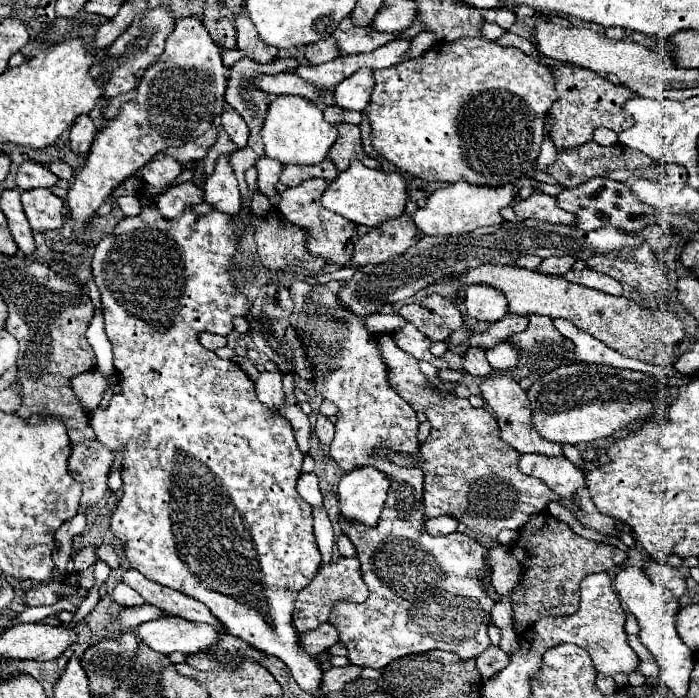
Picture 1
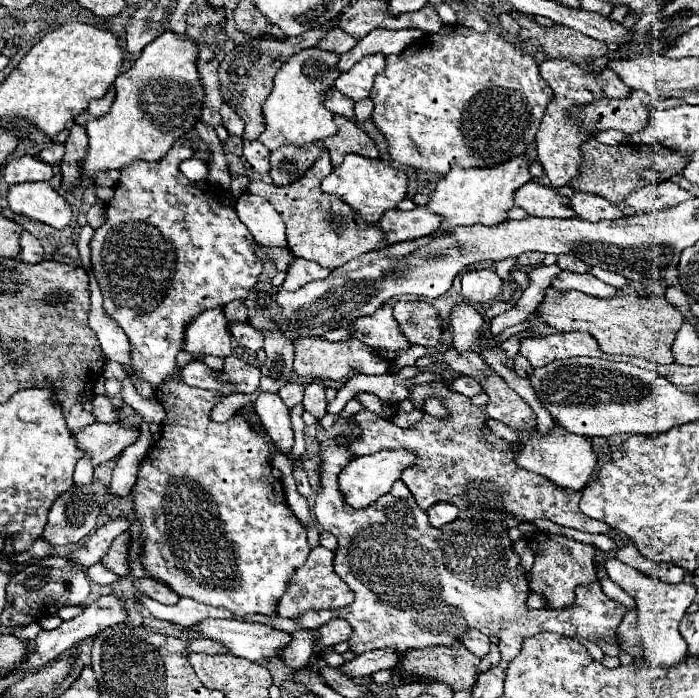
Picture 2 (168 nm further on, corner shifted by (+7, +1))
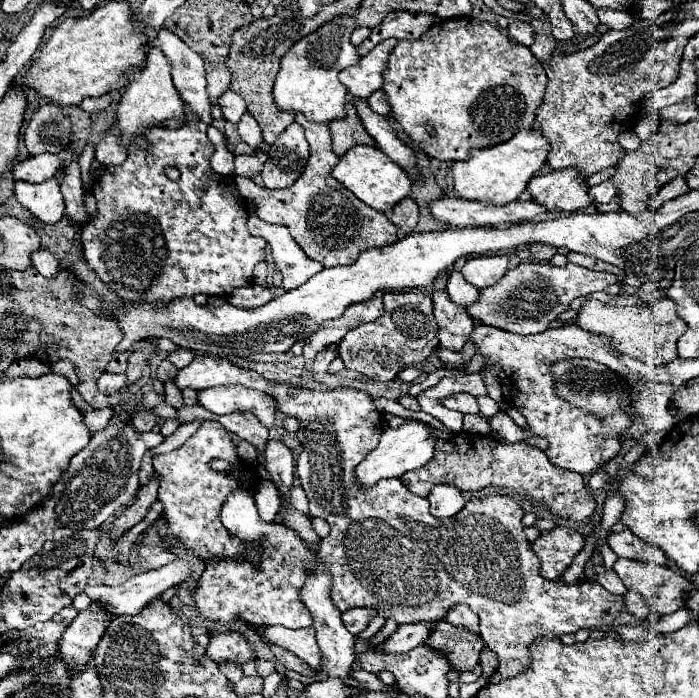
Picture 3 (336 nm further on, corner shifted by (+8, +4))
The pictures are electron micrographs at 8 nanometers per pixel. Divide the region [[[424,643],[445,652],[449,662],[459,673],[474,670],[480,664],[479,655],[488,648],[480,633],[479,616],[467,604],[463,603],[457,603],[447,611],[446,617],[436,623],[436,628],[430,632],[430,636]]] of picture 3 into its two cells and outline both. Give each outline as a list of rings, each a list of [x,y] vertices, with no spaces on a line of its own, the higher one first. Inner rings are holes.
[[[455,604],[453,608],[447,611],[445,619],[451,623],[453,627],[463,627],[475,632],[475,634],[481,634],[480,618],[467,604]]]
[[[445,618],[436,623],[436,628],[424,643],[445,652],[459,673],[474,670],[480,664],[479,655],[488,648],[481,634],[463,627],[453,627]]]

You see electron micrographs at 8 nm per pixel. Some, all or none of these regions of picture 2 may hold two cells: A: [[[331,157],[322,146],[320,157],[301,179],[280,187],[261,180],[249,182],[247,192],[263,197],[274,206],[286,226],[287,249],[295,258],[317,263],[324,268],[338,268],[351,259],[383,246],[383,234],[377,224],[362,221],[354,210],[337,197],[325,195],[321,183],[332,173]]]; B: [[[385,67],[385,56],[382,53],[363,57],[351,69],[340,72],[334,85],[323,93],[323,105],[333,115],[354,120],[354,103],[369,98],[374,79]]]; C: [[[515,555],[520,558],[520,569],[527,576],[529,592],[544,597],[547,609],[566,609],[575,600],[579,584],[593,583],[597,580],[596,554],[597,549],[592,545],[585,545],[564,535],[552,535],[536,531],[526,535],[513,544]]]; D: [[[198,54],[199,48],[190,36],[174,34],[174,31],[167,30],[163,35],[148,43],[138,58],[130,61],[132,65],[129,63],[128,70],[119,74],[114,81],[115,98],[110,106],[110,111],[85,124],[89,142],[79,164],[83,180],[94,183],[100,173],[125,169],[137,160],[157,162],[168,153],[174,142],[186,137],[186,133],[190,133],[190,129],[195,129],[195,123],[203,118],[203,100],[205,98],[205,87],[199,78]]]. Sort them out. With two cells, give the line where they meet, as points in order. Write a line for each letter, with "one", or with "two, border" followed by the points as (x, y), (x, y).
A: one
B: two, border (333, 86), (344, 94), (354, 102)
C: two, border (523, 538), (533, 555), (533, 563), (526, 573), (527, 575)
D: one

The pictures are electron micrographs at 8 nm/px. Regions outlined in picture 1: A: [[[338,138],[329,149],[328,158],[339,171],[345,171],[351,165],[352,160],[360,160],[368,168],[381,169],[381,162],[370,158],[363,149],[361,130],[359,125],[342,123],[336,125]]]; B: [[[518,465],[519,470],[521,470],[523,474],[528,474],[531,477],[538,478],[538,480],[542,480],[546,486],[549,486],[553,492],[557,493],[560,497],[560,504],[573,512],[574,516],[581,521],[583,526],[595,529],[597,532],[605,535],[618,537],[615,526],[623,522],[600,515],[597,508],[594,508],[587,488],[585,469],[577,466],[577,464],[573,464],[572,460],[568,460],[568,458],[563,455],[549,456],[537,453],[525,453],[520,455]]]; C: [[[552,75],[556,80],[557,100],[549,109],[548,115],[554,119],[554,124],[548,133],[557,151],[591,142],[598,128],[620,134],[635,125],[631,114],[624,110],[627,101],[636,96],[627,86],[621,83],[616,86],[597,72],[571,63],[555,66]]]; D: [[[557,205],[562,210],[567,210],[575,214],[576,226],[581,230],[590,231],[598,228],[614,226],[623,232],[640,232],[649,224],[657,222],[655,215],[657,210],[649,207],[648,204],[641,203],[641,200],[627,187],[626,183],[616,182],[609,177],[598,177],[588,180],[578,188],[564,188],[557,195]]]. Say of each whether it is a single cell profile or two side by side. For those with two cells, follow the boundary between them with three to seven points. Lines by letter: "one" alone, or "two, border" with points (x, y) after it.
A: one
B: one
C: one
D: one

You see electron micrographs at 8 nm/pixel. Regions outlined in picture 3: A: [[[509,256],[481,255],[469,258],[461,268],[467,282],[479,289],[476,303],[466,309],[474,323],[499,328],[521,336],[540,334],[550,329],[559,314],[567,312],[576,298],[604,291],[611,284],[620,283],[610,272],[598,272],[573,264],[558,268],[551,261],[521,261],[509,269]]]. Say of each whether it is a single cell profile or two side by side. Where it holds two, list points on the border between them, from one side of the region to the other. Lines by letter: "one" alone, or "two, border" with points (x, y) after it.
A: two, border (508, 268), (494, 283), (479, 290)

